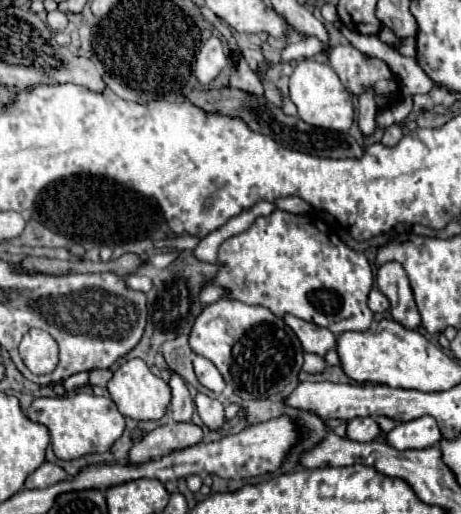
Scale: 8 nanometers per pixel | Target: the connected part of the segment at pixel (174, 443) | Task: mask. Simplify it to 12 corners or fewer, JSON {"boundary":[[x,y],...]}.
{"boundary":[[194,423],[156,427],[128,455],[134,463],[200,443]]}

